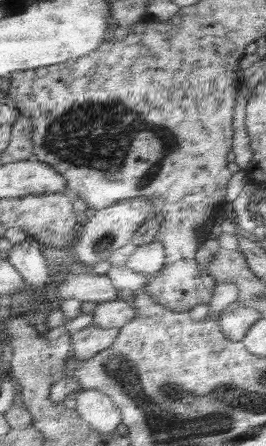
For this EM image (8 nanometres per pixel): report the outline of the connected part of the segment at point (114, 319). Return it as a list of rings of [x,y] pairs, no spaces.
[[[124,295],[114,301],[98,303],[93,312],[93,323],[96,327],[121,328],[136,316],[136,307]]]

